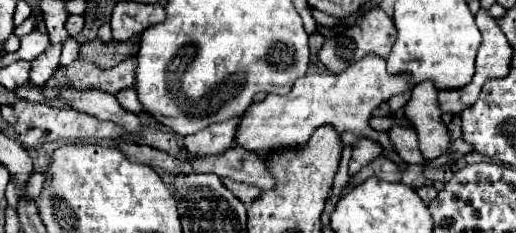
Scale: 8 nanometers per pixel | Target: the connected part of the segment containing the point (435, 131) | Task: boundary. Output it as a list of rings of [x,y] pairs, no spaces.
[[[421,82],[413,88],[411,100],[405,106],[405,116],[413,122],[423,158],[433,160],[449,152],[451,136],[441,120],[441,110],[437,106],[437,90],[433,82]]]

